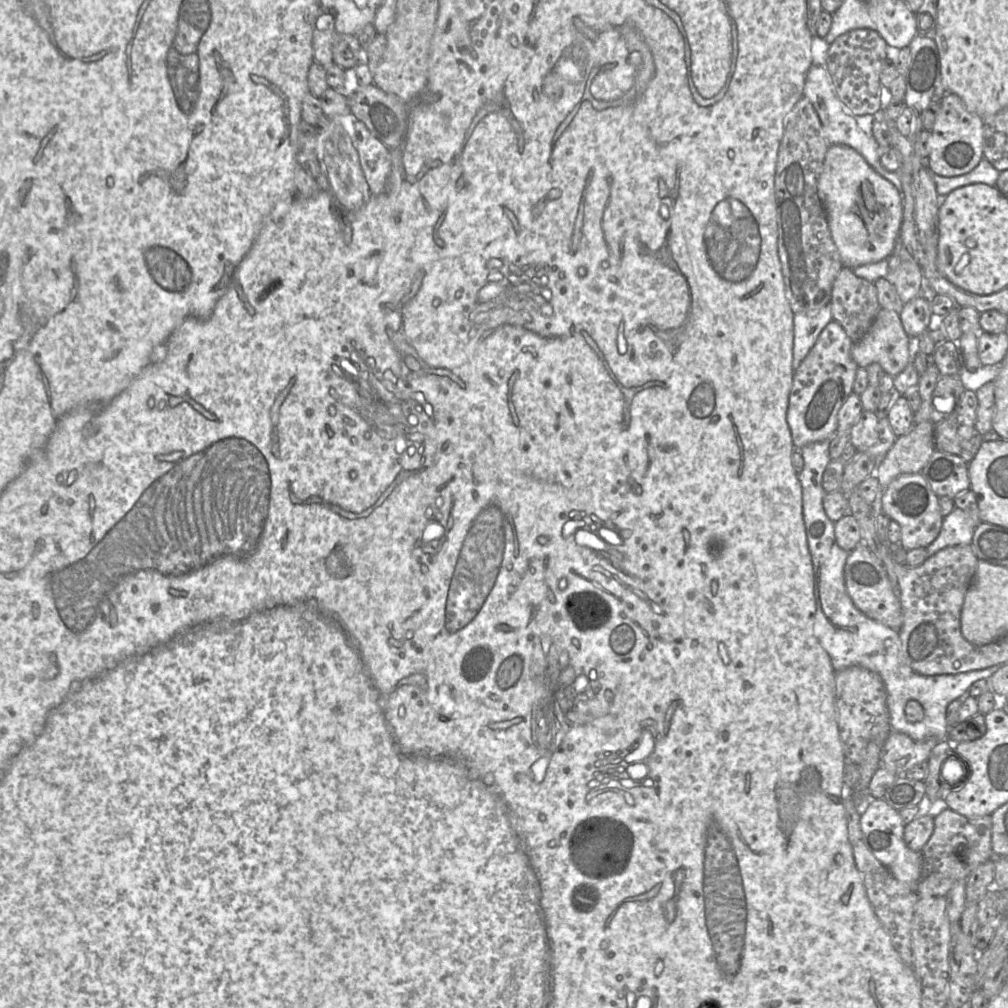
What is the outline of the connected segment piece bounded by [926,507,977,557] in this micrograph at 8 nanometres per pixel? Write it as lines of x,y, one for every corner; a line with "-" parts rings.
955,507
943,518
937,538
926,547
927,556
930,557
946,547
970,545
976,526
966,512

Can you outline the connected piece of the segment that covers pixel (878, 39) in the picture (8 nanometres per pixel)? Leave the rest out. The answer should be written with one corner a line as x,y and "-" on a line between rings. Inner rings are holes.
860,28
850,30
836,38
828,49
826,68
830,74
838,98
853,115
874,115
883,105
886,91
880,82
880,74
888,55
888,44
875,30

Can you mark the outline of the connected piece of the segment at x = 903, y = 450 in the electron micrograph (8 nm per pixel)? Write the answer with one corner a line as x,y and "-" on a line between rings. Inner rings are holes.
924,421
913,425
909,432
898,436
894,445
878,462
875,469
880,490
871,504
875,521
882,512
882,496
889,484
901,474
920,473
932,453
937,450
934,444
934,424

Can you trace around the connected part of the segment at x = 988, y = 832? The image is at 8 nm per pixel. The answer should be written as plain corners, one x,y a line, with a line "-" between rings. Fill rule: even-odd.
950,808
934,818
934,831
921,851
922,872
915,891
919,897
945,897
960,881
994,857
992,850
992,817
968,818

